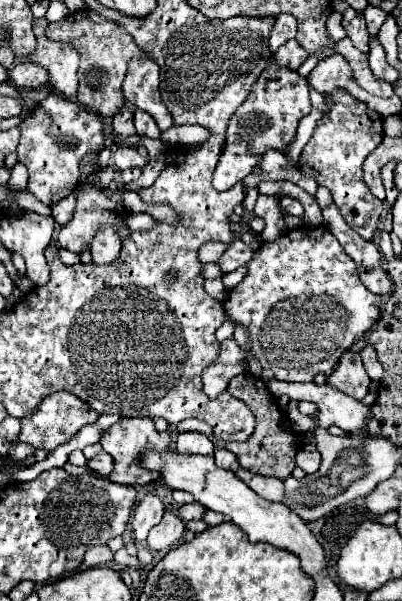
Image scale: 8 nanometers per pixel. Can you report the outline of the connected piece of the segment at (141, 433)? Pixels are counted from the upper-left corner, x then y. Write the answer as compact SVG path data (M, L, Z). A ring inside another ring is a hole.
M122 417L116 425L112 425L112 427L104 433L104 437L102 437L100 443L102 443L104 451L110 453L112 459L114 459L114 471L112 471L110 477L108 477L110 481L114 481L114 483L124 483L124 485L146 485L146 483L150 483L150 481L156 481L156 475L140 469L140 467L134 463L134 459L136 459L144 449L148 449L148 447L166 449L166 447L170 445L170 435L168 435L168 431L158 433L158 431L154 429L154 421L148 419L148 417L144 417L144 419L140 419L140 417L136 417L136 419Z

